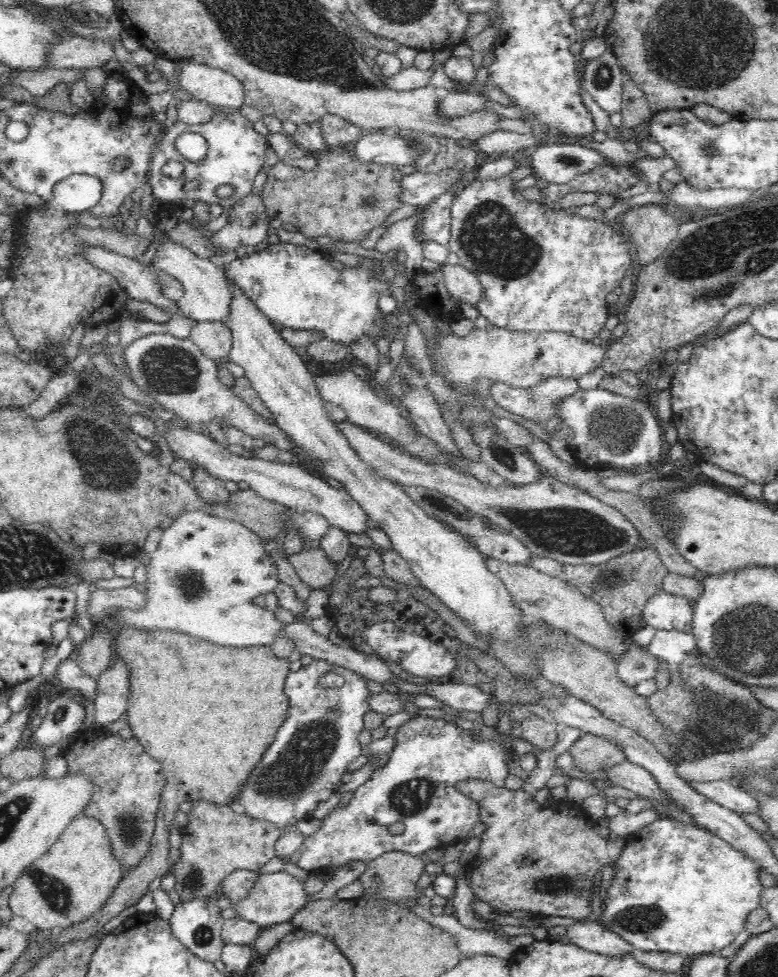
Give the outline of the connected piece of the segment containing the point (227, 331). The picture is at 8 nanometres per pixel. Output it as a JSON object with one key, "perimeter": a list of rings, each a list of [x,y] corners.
{"perimeter":[[[222,320],[195,322],[188,338],[195,342],[208,358],[216,362],[227,361],[233,345],[231,328]]]}

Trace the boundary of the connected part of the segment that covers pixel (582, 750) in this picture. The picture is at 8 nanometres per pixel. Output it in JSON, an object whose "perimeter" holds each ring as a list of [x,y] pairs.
{"perimeter":[[[590,733],[582,734],[569,748],[569,753],[575,770],[582,770],[584,774],[608,770],[627,760],[619,746]]]}

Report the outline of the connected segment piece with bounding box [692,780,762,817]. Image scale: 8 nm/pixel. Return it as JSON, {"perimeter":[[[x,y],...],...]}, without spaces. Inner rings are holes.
{"perimeter":[[[716,780],[713,782],[695,783],[692,787],[732,812],[757,814],[759,817],[760,812],[762,812],[760,801],[731,781]]]}

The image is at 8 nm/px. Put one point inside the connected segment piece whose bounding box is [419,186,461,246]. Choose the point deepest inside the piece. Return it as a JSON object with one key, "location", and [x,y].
{"location":[437,217]}

